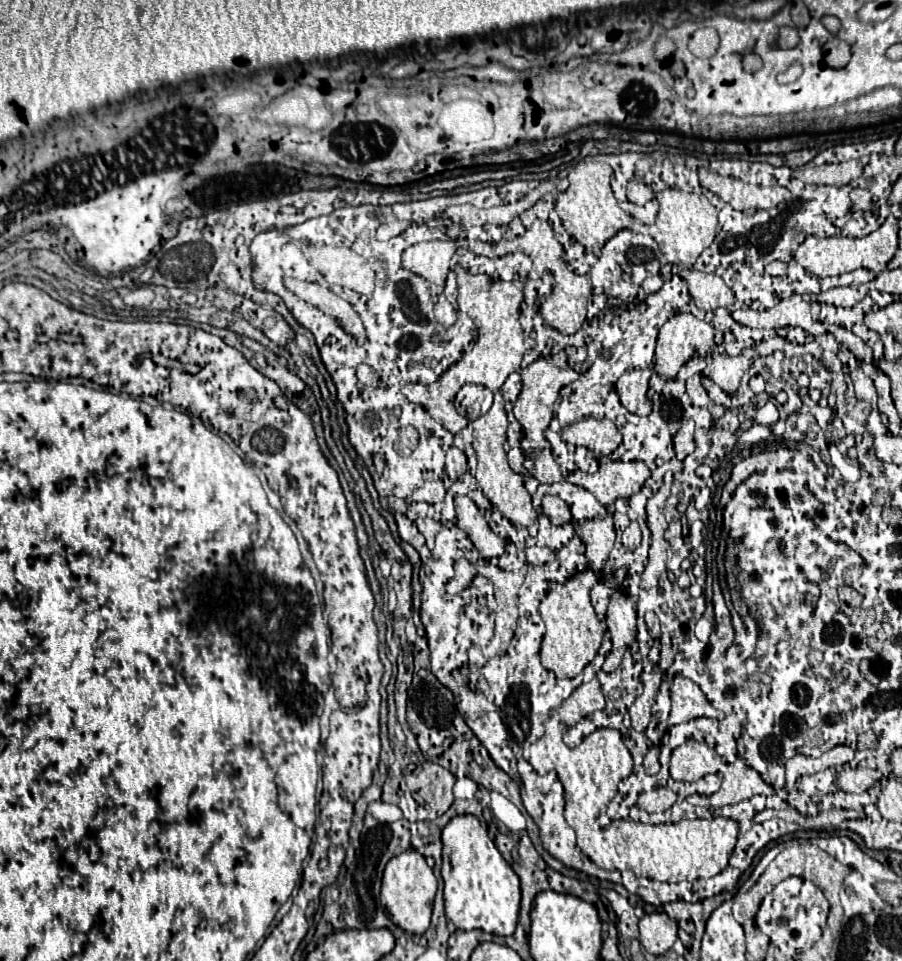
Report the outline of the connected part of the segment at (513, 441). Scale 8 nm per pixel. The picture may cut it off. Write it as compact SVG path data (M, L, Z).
M517 421L510 423L507 429L507 442L505 443L505 447L520 447L522 438L520 424Z

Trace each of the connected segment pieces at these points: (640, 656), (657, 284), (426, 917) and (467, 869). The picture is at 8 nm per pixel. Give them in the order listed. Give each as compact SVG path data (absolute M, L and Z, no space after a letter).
M634 640L625 652L619 668L609 673L609 712L613 709L617 710L624 715L627 723L630 721L627 710L643 691L639 676L643 672L644 666L642 663L635 662L633 658L641 661L647 657L649 651L648 646L641 646L634 652L636 645L637 641Z
M659 273L657 275L654 275L654 277L646 278L642 286L647 295L649 295L651 293L655 293L658 290L660 290L663 284L664 284L664 279L662 275Z
M405 850L399 856L393 856L383 872L381 884L381 904L387 908L391 920L409 934L423 934L429 928L431 920L431 904L437 892L437 878L433 870L427 866L425 858L417 850Z
M461 814L449 820L449 824L441 831L442 842L442 867L441 876L445 882L445 914L447 918L461 930L473 930L481 928L483 932L491 932L497 936L511 936L513 928L517 924L517 912L519 912L519 900L521 890L517 884L517 874L501 852L497 850L495 842L487 834L487 826L483 826L475 816Z

